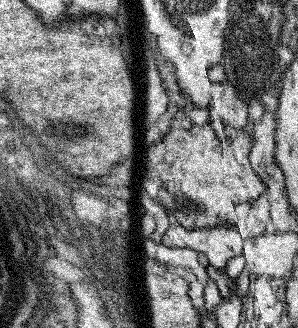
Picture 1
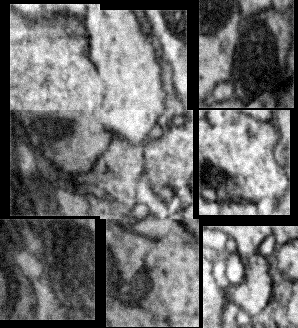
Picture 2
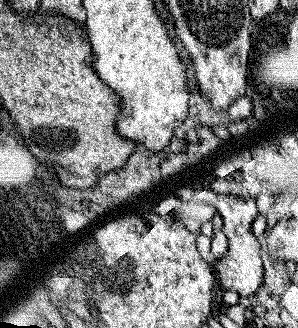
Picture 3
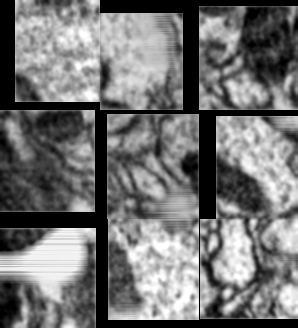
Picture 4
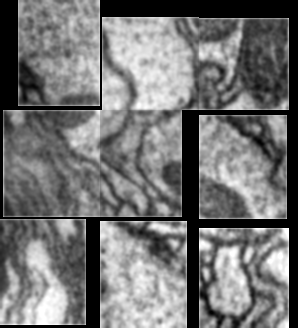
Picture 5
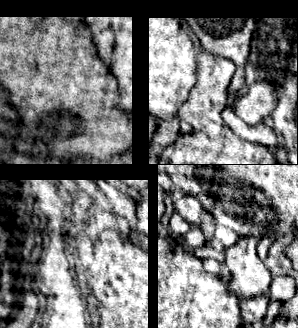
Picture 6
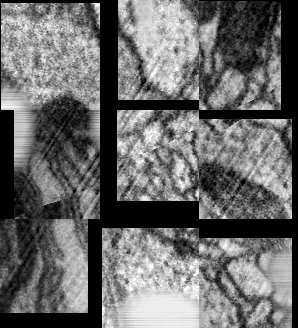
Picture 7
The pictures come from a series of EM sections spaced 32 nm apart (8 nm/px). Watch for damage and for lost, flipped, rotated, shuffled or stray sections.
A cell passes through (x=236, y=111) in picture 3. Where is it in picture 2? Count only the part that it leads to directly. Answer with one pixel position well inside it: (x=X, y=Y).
(x=226, y=91)

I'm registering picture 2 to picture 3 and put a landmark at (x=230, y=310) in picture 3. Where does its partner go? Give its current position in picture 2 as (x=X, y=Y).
(x=241, y=327)

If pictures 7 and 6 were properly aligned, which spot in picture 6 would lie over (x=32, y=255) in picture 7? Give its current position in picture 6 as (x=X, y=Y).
(x=25, y=293)

